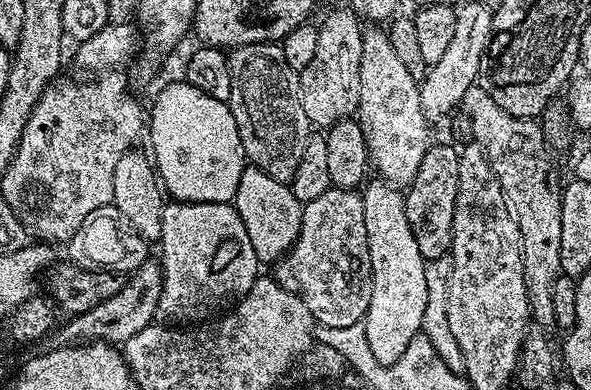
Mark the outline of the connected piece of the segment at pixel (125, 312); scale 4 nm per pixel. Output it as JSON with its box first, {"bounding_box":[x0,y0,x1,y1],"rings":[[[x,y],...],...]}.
{"bounding_box":[47,260,165,347],"rings":[[[147,260],[138,270],[132,271],[122,281],[119,292],[111,296],[111,300],[103,300],[103,304],[95,304],[91,312],[72,315],[68,320],[56,327],[48,335],[47,342],[50,347],[71,346],[86,342],[107,342],[110,344],[124,344],[143,332],[143,328],[154,325],[158,317],[157,301],[163,288],[165,271],[157,260]]]}

